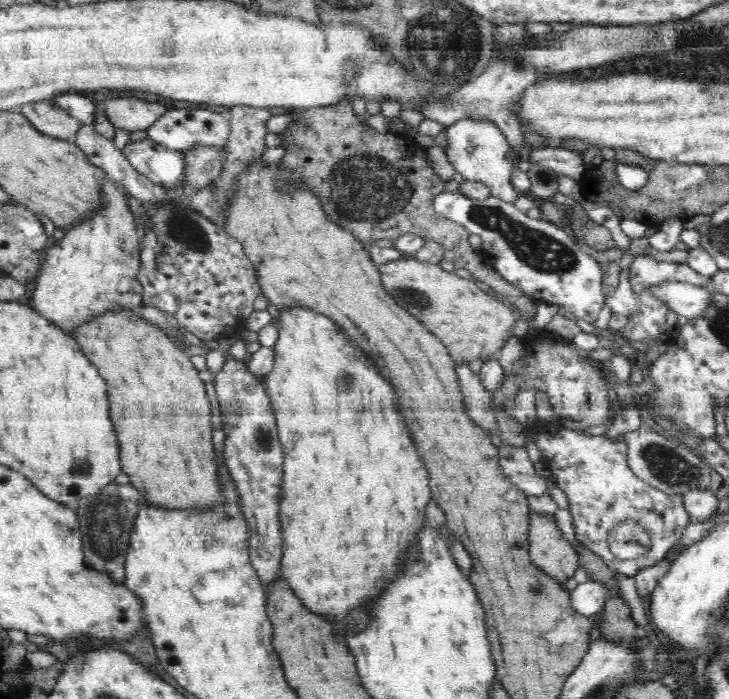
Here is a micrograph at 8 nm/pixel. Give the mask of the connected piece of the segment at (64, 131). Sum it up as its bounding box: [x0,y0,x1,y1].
[19,101,81,140]

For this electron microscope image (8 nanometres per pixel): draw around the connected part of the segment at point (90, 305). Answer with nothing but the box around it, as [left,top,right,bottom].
[28,180,143,335]

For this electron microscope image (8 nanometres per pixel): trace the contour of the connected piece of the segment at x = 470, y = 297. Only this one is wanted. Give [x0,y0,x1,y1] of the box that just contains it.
[378,256,514,363]

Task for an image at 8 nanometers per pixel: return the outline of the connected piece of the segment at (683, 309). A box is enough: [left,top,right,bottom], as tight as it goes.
[652,283,712,320]

